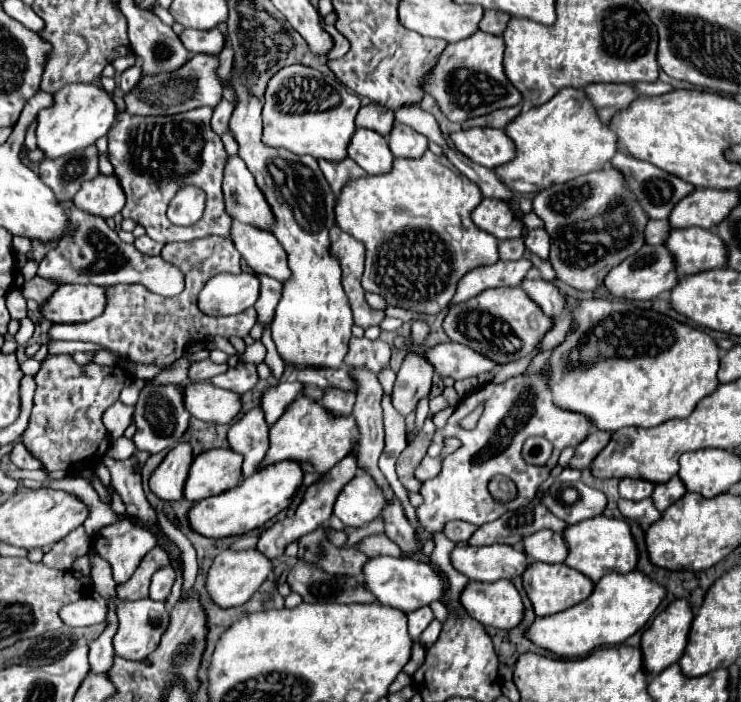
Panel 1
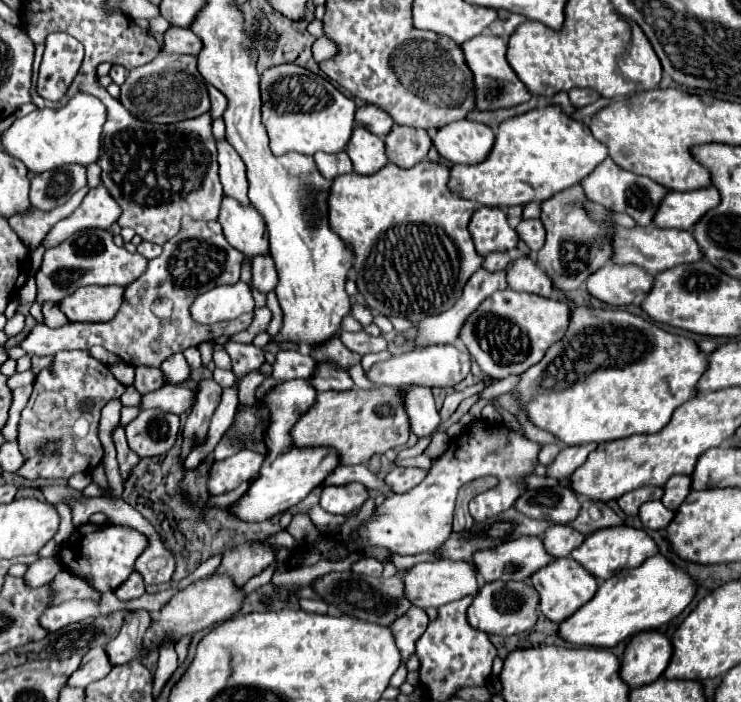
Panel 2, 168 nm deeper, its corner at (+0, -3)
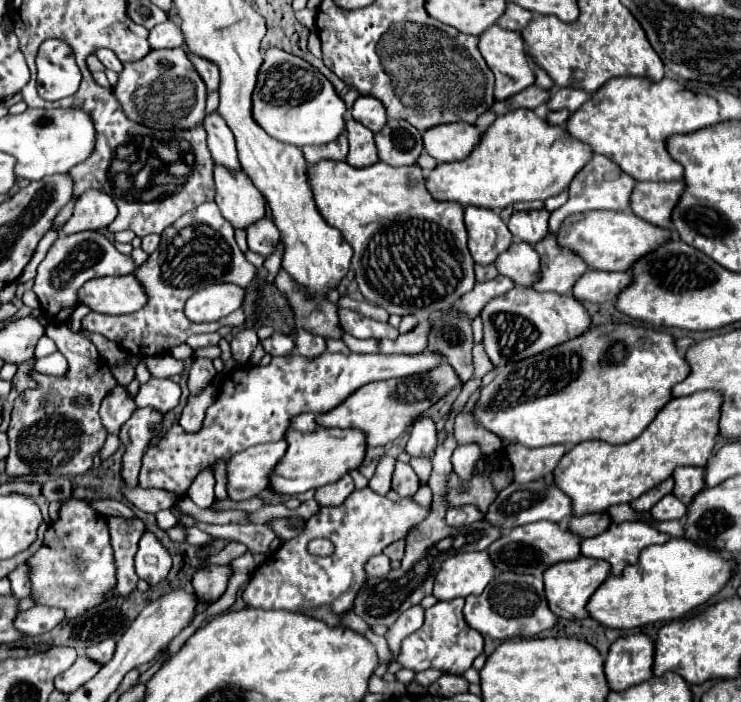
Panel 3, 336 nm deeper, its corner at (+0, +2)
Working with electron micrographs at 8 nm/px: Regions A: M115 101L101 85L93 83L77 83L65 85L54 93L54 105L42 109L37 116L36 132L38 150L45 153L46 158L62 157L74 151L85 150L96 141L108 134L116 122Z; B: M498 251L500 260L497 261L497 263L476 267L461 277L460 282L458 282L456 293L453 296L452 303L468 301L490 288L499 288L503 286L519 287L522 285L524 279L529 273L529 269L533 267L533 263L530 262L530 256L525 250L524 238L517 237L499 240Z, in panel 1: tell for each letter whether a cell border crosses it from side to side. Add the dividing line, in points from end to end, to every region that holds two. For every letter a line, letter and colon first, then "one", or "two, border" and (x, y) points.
A: one
B: two, border (526, 253), (520, 258), (500, 260)

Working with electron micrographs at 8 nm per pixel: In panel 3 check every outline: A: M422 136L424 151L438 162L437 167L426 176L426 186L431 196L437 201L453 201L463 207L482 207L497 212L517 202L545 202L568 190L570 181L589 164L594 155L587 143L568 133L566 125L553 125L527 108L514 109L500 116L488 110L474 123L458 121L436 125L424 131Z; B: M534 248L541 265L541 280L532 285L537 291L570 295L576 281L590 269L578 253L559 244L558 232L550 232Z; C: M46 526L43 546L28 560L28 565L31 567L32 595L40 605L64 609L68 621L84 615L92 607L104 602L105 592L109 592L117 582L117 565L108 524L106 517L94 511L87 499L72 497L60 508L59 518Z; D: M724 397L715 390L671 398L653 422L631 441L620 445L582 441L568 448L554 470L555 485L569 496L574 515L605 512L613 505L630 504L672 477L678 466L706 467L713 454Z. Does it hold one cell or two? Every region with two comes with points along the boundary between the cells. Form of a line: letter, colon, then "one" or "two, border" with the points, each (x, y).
A: two, border (496, 116), (484, 131), (476, 147), (467, 156), (438, 164)
B: one
C: one
D: one

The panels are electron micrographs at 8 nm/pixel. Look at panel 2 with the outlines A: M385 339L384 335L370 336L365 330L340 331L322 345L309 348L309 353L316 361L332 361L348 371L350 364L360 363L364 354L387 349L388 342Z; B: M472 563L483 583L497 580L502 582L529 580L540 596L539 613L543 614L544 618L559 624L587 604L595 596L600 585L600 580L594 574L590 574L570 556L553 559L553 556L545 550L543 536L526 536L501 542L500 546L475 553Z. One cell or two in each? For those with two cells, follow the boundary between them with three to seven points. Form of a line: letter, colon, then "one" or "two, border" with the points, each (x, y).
A: two, border (340, 333), (340, 339), (361, 357)
B: two, border (554, 561), (541, 567), (528, 579)

